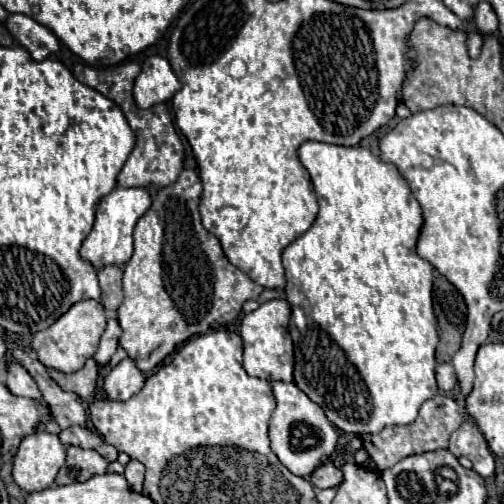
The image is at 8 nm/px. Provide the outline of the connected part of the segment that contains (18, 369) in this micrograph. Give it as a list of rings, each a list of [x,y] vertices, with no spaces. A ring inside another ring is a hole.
[[[12,363],[8,367],[6,387],[12,391],[12,395],[28,397],[32,401],[40,401],[40,389],[38,389],[38,385],[34,383],[34,379],[30,377],[30,373],[20,363]]]

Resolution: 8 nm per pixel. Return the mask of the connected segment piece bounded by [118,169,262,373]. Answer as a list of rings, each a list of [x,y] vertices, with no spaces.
[[[184,169],[172,185],[160,189],[152,197],[150,209],[138,219],[134,227],[134,255],[124,265],[124,301],[118,309],[118,323],[122,327],[120,345],[144,373],[150,373],[154,367],[158,367],[164,357],[168,357],[180,343],[188,341],[190,337],[232,323],[240,315],[242,305],[248,299],[258,299],[262,293],[262,287],[248,279],[248,275],[244,275],[238,267],[234,267],[224,257],[220,241],[202,227],[198,213],[200,193],[202,183],[198,171]]]

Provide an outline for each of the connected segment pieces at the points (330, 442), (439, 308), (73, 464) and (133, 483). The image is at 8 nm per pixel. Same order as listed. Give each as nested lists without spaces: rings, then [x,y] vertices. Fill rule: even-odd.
[[[272,381],[272,389],[278,401],[268,431],[272,451],[278,455],[282,465],[288,467],[294,475],[308,479],[312,471],[334,453],[338,443],[336,427],[332,427],[332,423],[326,419],[324,409],[314,401],[310,401],[308,395],[296,387],[296,383]]]
[[[434,271],[434,313],[440,333],[436,361],[450,363],[454,353],[460,349],[462,333],[466,327],[466,303],[458,289],[438,271]]]
[[[68,447],[68,457],[64,467],[56,477],[56,485],[70,485],[78,481],[88,481],[92,475],[106,473],[108,461],[90,449]]]
[[[130,459],[130,463],[126,465],[126,471],[124,471],[124,477],[128,479],[128,485],[134,489],[134,491],[142,491],[142,483],[144,483],[144,465],[136,459]]]

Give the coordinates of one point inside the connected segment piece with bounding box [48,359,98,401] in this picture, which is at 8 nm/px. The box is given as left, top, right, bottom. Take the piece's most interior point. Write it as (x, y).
(83, 382)

